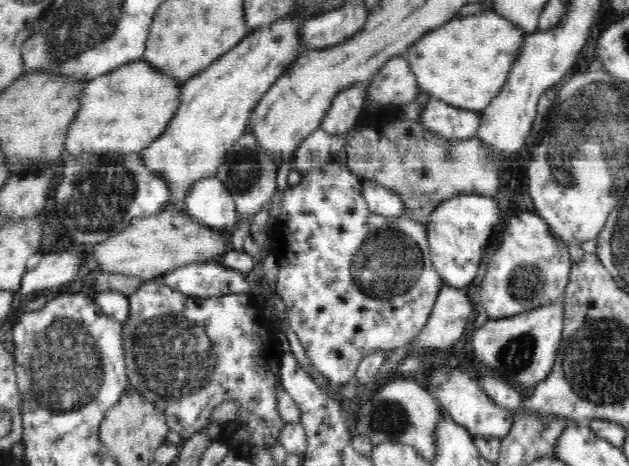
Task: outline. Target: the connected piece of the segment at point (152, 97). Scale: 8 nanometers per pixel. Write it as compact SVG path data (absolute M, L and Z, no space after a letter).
M143 59L90 80L79 95L79 109L68 127L65 154L140 153L166 131L178 109L181 86L166 75L154 72Z

